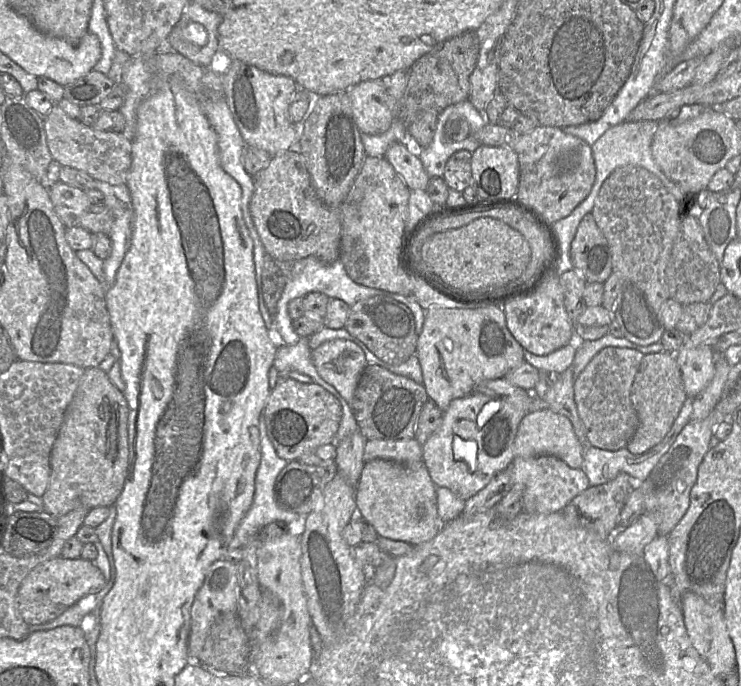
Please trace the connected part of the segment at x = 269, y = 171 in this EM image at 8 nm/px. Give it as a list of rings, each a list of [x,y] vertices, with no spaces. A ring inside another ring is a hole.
[[[297,147],[273,155],[268,165],[253,177],[255,190],[249,203],[250,213],[269,257],[277,261],[295,261],[314,256],[327,264],[339,259],[342,233],[340,207],[327,206],[317,195],[305,157]]]

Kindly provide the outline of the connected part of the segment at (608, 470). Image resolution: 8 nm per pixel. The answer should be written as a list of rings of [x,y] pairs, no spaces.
[[[694,397],[686,398],[678,417],[676,418],[675,422],[673,423],[671,429],[666,434],[666,436],[658,444],[656,444],[654,447],[652,447],[643,454],[632,454],[626,448],[622,448],[616,451],[603,450],[593,447],[592,445],[589,445],[587,448],[585,448],[584,460],[581,469],[586,474],[590,486],[605,484],[610,480],[613,480],[620,473],[626,473],[630,475],[636,481],[636,484],[639,482],[643,482],[648,477],[651,470],[654,468],[659,459],[663,456],[663,454],[669,450],[681,430],[690,421],[693,398]]]

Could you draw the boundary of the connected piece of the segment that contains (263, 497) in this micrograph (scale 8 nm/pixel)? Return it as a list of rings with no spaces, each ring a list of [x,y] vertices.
[[[262,414],[259,418],[259,432],[260,432],[260,451],[261,459],[258,466],[255,478],[255,493],[250,509],[240,521],[236,533],[235,540],[230,541],[229,550],[234,550],[239,547],[244,547],[250,540],[258,538],[260,530],[267,524],[275,521],[283,521],[288,525],[288,532],[301,536],[304,531],[304,517],[297,513],[285,511],[279,508],[274,500],[274,487],[276,478],[282,469],[288,463],[287,460],[279,457],[268,437],[265,416]]]

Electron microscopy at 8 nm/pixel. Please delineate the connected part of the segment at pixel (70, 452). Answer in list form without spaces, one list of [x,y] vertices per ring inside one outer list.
[[[100,367],[85,369],[50,453],[50,479],[41,497],[44,512],[54,518],[78,507],[114,505],[128,473],[127,401]]]

